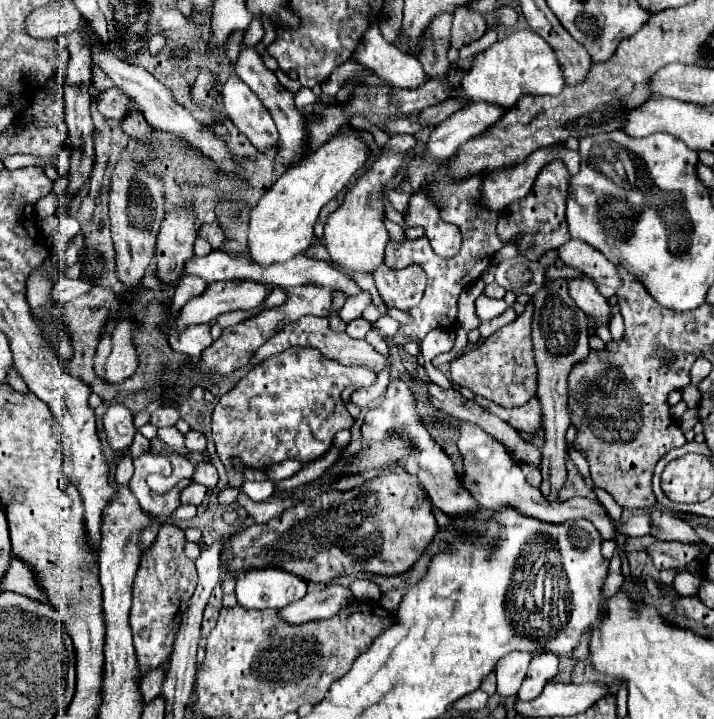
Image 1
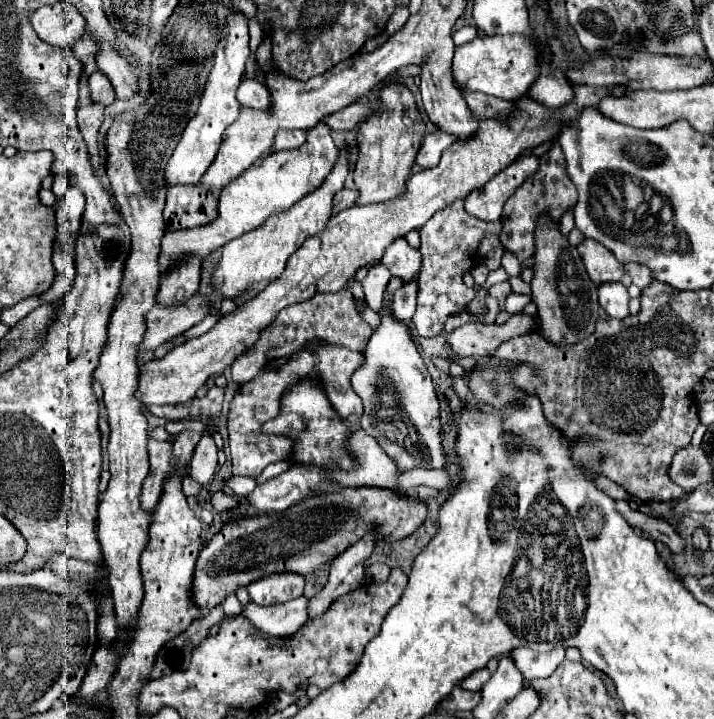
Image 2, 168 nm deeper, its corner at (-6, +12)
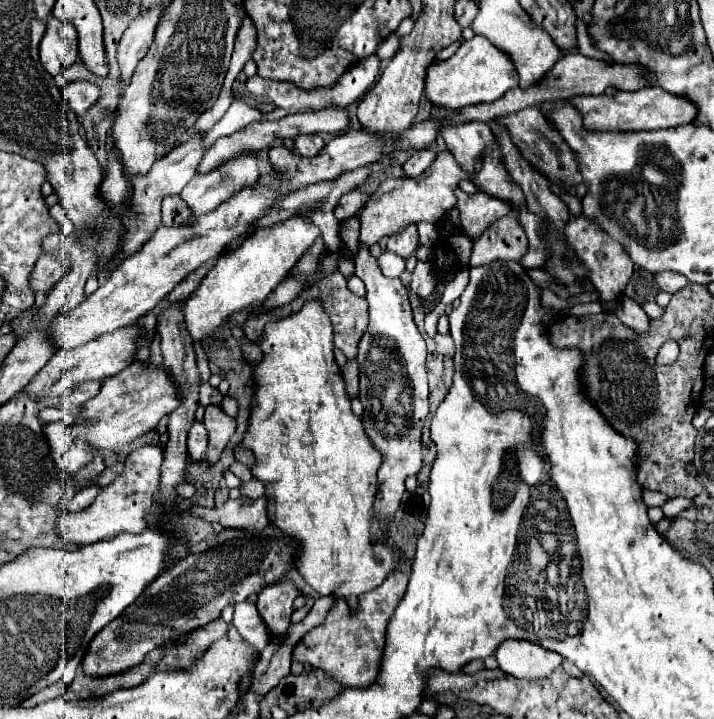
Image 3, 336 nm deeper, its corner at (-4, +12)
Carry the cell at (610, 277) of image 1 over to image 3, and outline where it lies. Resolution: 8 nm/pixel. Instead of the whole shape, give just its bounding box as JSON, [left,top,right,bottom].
[653,272,689,294]

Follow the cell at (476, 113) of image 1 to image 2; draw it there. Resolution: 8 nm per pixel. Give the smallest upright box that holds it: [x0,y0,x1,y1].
[415,132,455,170]

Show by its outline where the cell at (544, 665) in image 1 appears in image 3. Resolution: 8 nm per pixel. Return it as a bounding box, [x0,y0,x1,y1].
[495,640,563,680]

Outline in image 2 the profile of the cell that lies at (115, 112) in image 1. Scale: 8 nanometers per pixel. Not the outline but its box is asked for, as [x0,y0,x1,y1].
[89,72,115,104]

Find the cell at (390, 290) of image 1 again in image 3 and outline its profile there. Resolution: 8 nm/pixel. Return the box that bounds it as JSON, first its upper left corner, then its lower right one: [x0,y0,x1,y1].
[387,224,417,260]

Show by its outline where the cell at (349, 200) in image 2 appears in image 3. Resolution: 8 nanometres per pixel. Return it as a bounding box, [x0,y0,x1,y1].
[335,190,369,222]

